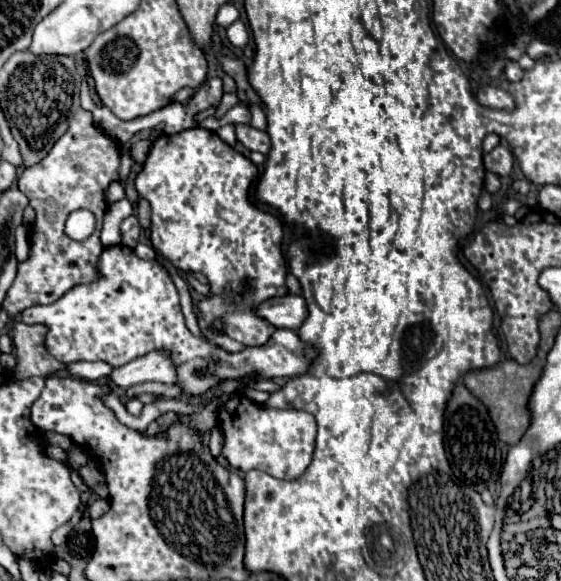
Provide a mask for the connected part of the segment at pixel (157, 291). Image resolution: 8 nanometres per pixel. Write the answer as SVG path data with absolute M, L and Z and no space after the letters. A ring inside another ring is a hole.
M125 245L107 247L99 257L99 273L101 273L99 281L89 283L89 285L77 285L71 291L67 291L61 299L57 299L55 303L29 307L21 313L23 323L27 325L43 323L49 327L45 347L55 359L59 359L65 365L75 363L75 361L107 361L113 367L121 367L133 361L135 357L141 357L153 349L169 349L171 353L179 355L179 381L177 383L183 387L183 393L201 395L207 389L215 387L225 377L239 379L251 371L257 371L259 377L265 377L265 379L273 379L273 377L291 379L291 377L303 375L305 371L309 371L311 363L319 355L319 351L313 345L305 343L297 335L297 331L291 331L291 329L277 329L263 347L247 347L241 353L227 353L199 337L193 337L189 329L185 327L185 319L183 319L181 305L179 305L179 293L165 265L159 263L157 259L153 261L139 259L131 247L125 247Z

